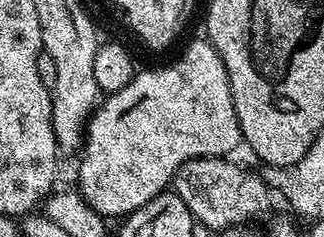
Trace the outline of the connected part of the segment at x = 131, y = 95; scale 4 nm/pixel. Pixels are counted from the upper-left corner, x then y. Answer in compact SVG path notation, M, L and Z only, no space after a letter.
M205 39L194 40L186 48L186 53L179 58L175 64L170 64L167 68L150 68L147 72L142 70L135 71L132 82L128 82L128 86L124 86L124 90L116 90L109 93L94 109L93 115L88 121L88 131L84 137L84 147L81 149L80 157L82 161L78 164L78 184L77 191L88 202L88 206L92 206L92 210L96 210L101 216L107 218L125 218L134 212L140 206L144 206L144 202L152 202L152 198L156 198L162 192L167 191L171 187L171 180L180 166L188 162L190 159L200 159L208 157L229 157L243 143L242 131L240 130L240 122L236 118L236 110L232 102L232 90L228 82L228 74L224 62L220 58L220 54Z

